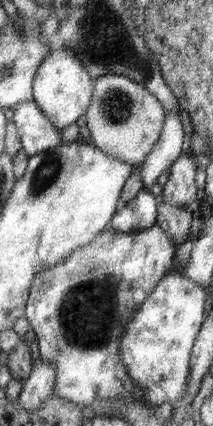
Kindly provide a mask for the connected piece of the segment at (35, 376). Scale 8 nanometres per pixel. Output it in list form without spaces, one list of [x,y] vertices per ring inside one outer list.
[[[40,357],[34,362],[33,372],[22,384],[21,393],[18,395],[18,402],[23,409],[37,409],[49,397],[53,397],[55,375],[57,375],[55,362],[43,362]]]

